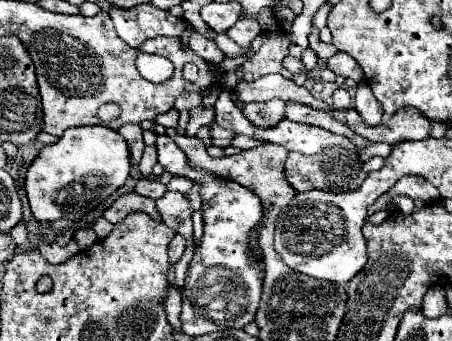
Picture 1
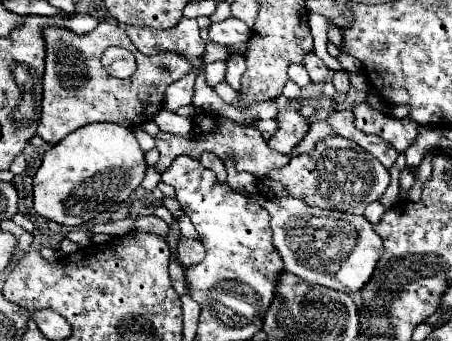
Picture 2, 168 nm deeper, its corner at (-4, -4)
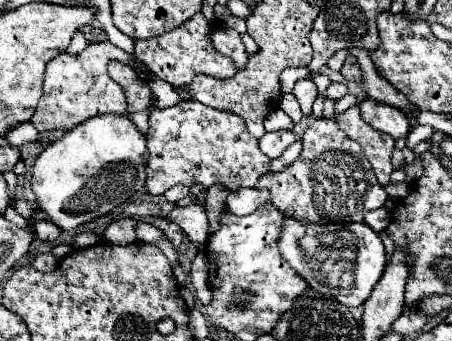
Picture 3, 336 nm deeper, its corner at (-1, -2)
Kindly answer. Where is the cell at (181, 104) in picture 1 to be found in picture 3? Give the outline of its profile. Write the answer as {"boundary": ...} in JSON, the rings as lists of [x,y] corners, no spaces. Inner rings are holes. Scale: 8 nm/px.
{"boundary":[[[196,13],[192,19],[180,27],[150,39],[134,41],[134,55],[160,79],[172,83],[174,87],[184,87],[192,83],[196,75],[210,75],[216,79],[230,79],[236,73],[236,65],[226,55],[220,55],[214,49],[202,51],[202,43],[210,43],[210,23],[202,13]]]}

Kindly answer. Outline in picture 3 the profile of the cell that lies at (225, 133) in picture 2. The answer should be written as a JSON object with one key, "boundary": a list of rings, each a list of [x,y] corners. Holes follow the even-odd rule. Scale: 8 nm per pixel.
{"boundary":[[[190,99],[174,107],[152,111],[148,123],[146,191],[152,195],[160,195],[176,183],[192,185],[194,181],[206,189],[214,183],[222,183],[230,191],[254,187],[258,177],[270,169],[270,159],[260,151],[258,139],[248,133],[244,119],[236,113]]]}

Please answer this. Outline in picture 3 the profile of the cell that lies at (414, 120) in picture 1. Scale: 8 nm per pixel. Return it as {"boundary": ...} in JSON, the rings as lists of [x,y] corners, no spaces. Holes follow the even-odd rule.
{"boundary":[[[364,99],[360,103],[360,113],[362,113],[362,119],[372,129],[376,129],[380,133],[386,133],[394,139],[408,137],[408,133],[410,133],[410,123],[408,123],[406,113],[392,107],[392,105],[378,103],[374,99]]]}

